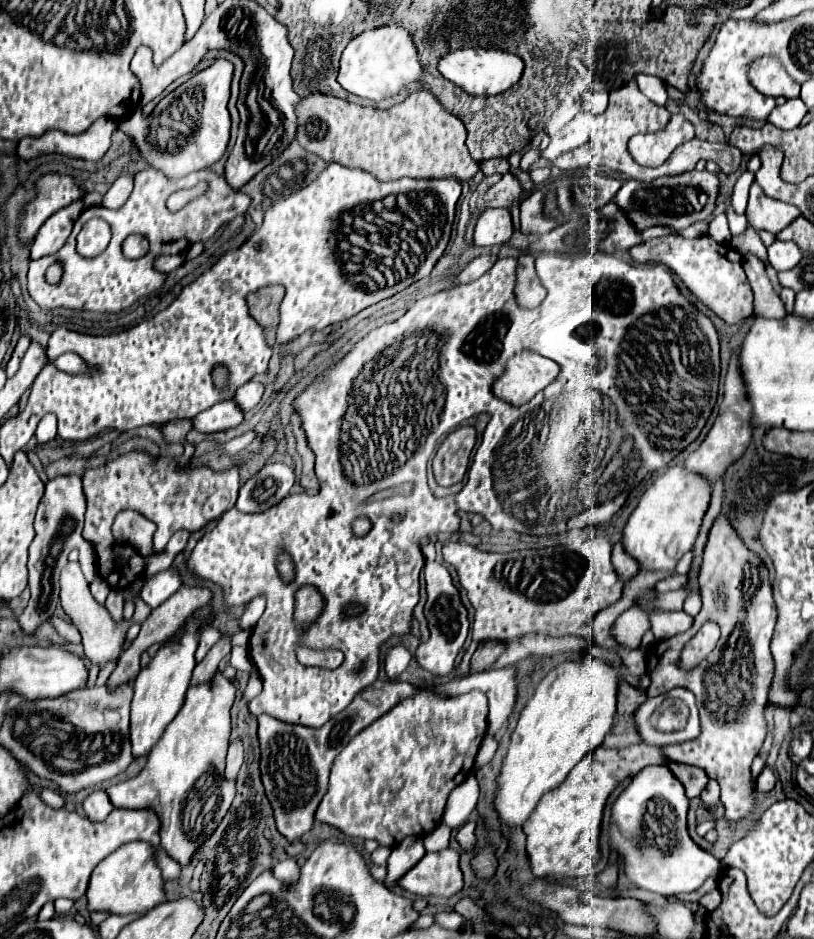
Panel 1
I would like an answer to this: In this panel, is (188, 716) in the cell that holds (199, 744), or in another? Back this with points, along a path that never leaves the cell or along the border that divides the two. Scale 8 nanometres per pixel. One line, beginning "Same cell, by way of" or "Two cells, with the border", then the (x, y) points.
Same cell, by way of (188, 731)

